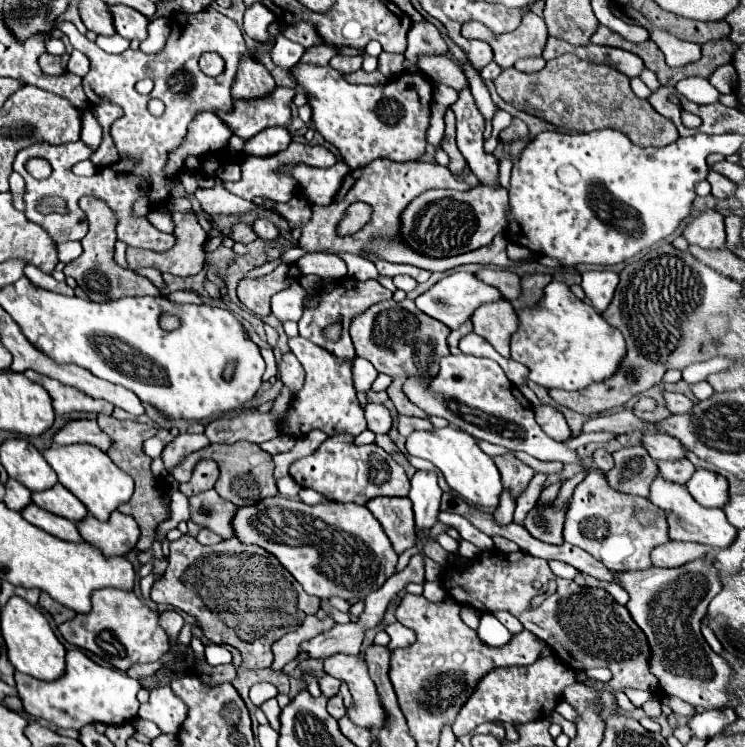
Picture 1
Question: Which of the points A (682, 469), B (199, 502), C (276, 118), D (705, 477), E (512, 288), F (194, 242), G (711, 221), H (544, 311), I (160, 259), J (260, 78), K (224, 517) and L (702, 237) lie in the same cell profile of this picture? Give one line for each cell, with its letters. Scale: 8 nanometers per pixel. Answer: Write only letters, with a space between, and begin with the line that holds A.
A
B K
C
D
E
F I
G L
H
J

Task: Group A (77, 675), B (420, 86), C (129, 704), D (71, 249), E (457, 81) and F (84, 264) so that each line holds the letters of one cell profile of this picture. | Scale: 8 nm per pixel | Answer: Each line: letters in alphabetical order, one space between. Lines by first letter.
A C
B
D
E
F

